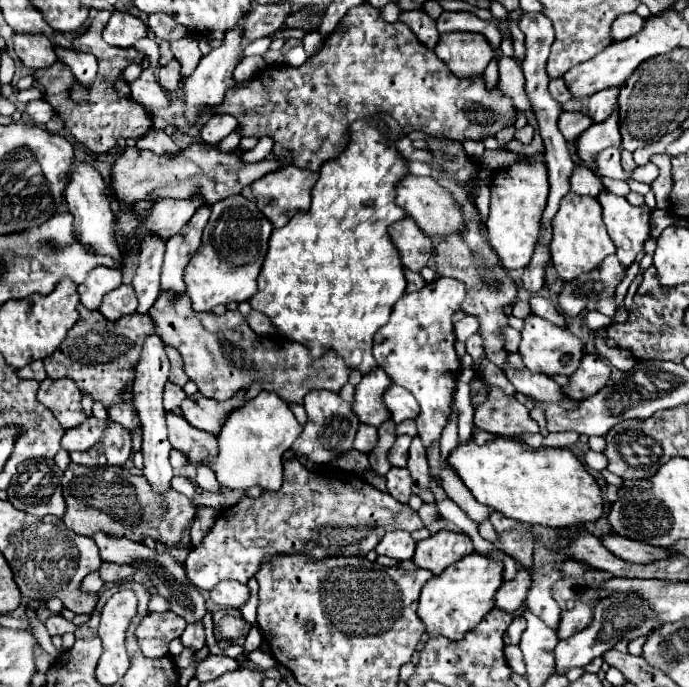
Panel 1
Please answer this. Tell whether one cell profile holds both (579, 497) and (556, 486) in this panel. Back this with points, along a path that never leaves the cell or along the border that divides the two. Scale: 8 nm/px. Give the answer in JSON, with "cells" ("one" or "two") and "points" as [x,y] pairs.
{"cells":"one","points":[[567,497]]}

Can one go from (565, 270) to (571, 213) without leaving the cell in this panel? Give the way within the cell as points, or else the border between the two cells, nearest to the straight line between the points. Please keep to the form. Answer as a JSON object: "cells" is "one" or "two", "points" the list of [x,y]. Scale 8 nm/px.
{"cells":"one","points":[[568,242]]}

